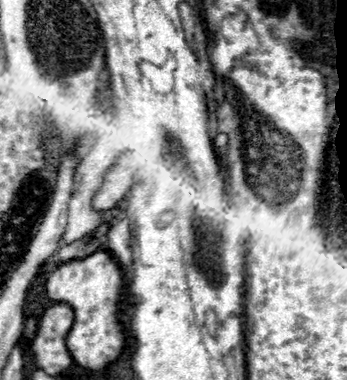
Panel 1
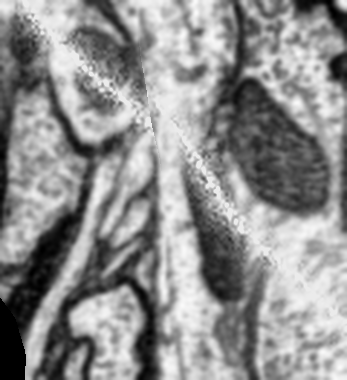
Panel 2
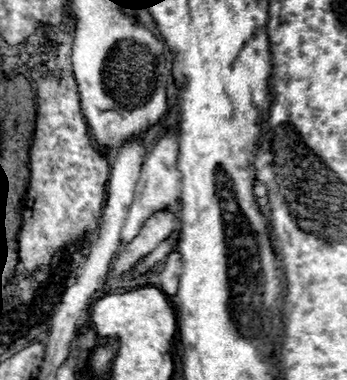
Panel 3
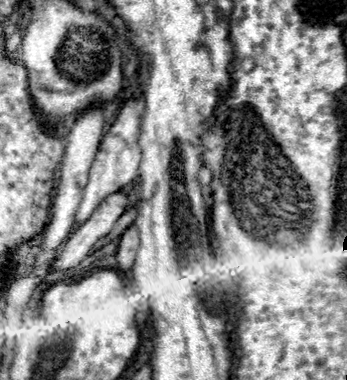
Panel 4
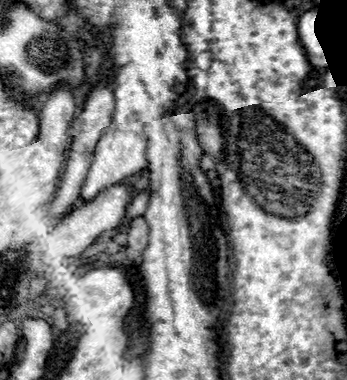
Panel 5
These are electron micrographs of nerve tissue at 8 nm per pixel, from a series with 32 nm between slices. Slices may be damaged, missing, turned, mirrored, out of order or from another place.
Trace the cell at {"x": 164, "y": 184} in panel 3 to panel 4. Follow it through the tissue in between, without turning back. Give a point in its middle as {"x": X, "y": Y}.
{"x": 118, "y": 165}

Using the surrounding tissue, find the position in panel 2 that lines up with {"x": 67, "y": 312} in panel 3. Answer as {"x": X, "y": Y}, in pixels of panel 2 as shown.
{"x": 43, "y": 315}

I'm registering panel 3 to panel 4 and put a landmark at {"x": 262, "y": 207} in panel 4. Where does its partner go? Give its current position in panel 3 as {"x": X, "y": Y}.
{"x": 311, "y": 207}

